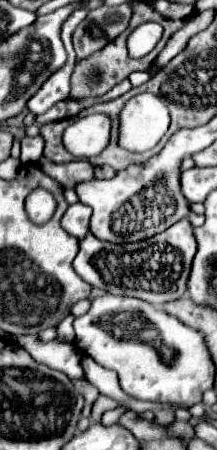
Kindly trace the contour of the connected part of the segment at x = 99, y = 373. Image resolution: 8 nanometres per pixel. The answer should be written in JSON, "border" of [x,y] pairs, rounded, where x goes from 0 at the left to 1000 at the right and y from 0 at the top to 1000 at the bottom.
{"border":[[[387,789],[387,793],[369,798],[369,811],[378,811],[387,829],[396,829],[396,842],[406,842],[442,864],[461,864],[470,878],[516,882],[525,891],[544,891],[553,900],[571,900],[571,904],[590,904],[590,909],[608,909],[608,913],[627,913],[627,918],[719,913],[719,909],[737,907],[843,907],[806,898],[673,896],[673,891],[636,891],[636,887],[581,878],[581,873],[553,864],[553,856],[544,856],[544,833],[535,833],[525,824],[507,824],[507,820],[461,816],[461,811],[452,811],[433,798],[415,798],[406,789]]]}

